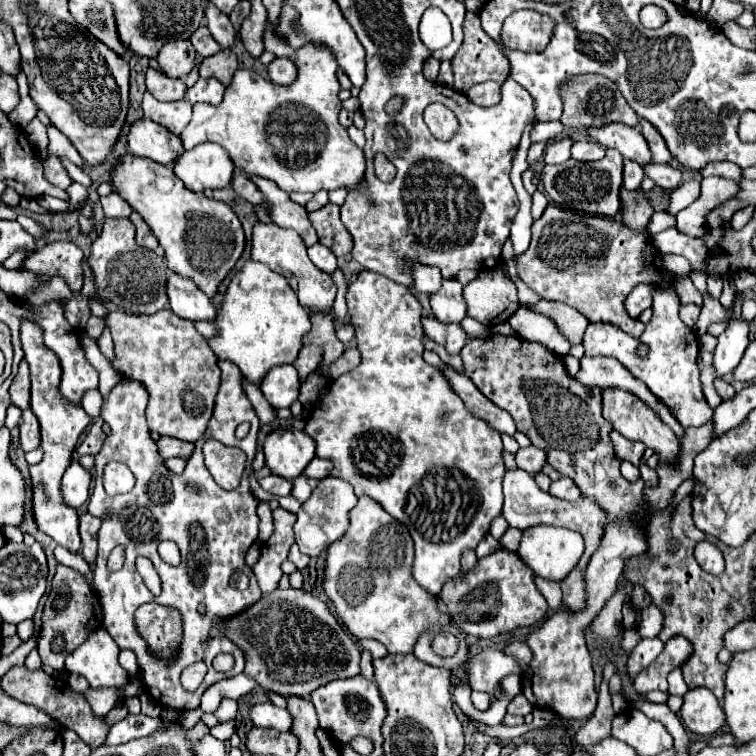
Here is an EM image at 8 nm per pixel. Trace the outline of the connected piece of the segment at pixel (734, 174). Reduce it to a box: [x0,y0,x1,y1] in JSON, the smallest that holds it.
[700,163,740,181]

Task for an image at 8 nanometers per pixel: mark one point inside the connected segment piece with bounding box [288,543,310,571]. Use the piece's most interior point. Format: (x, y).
(301, 561)

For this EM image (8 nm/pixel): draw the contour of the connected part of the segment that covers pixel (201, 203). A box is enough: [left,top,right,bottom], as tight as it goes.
[112,155,246,297]

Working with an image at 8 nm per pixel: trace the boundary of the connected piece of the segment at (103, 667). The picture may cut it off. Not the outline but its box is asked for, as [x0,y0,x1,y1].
[66,627,128,689]

